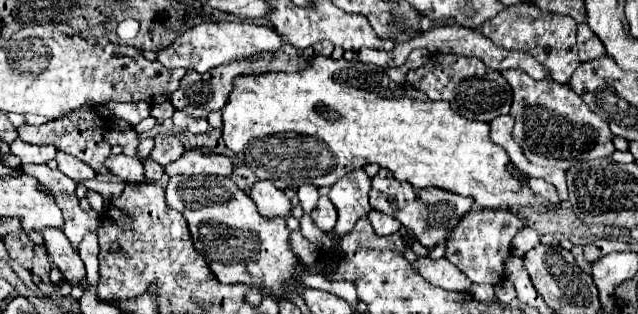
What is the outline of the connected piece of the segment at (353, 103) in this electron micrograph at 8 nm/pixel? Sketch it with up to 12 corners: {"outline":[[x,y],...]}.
{"outline":[[403,66],[241,76],[223,140],[261,180],[379,164],[481,208],[561,204]]}

